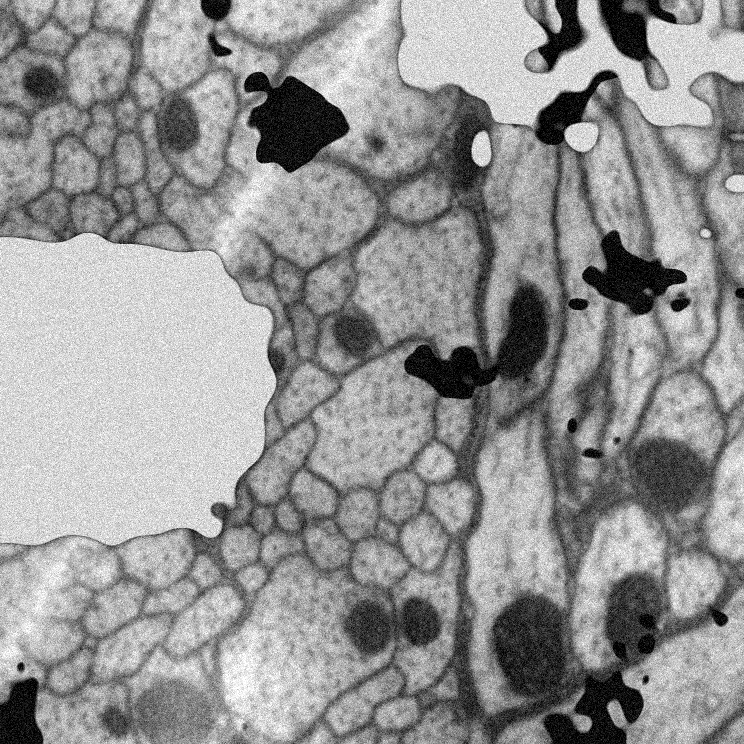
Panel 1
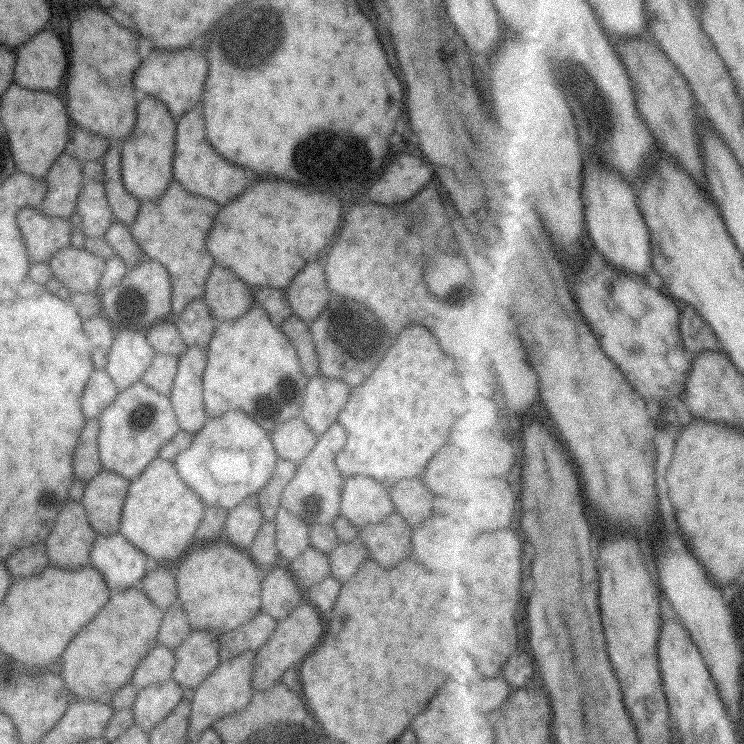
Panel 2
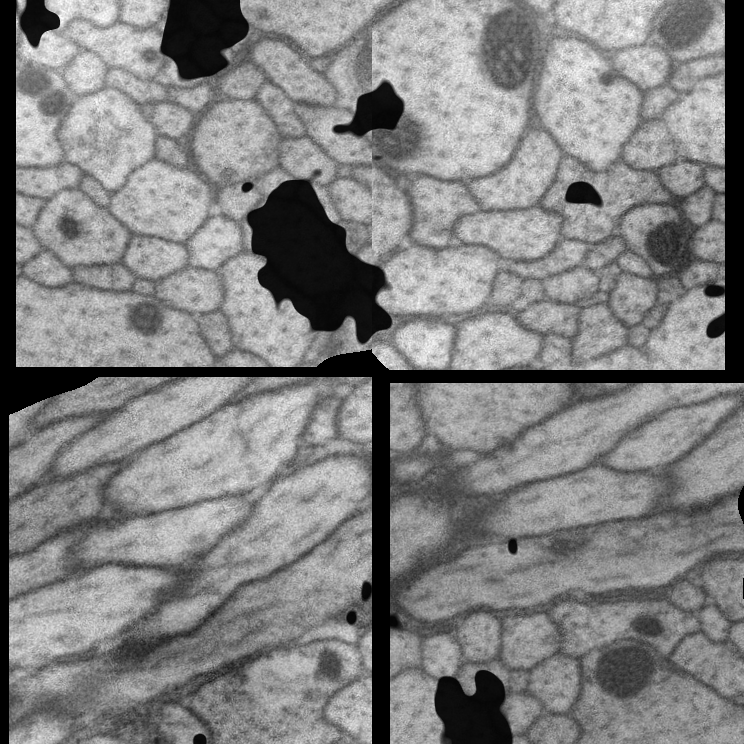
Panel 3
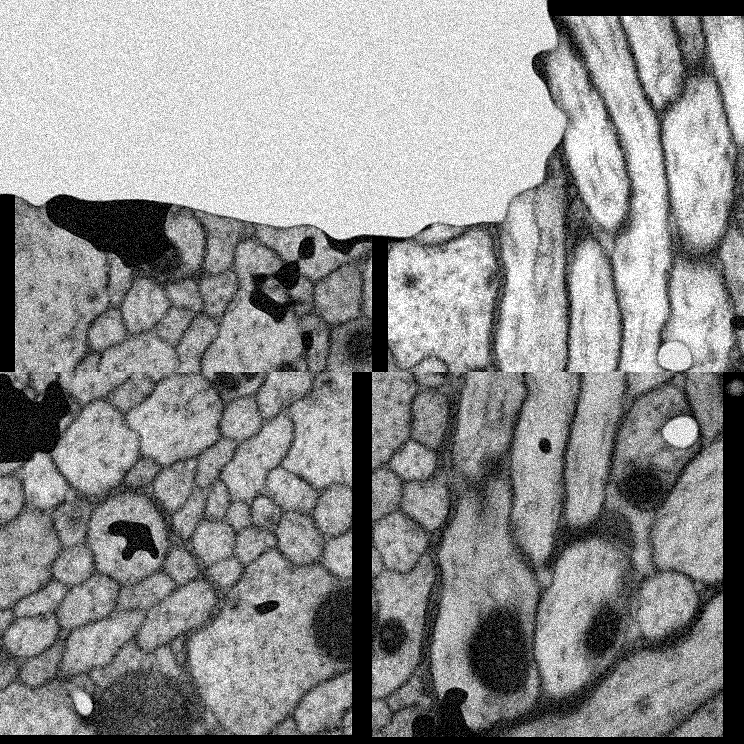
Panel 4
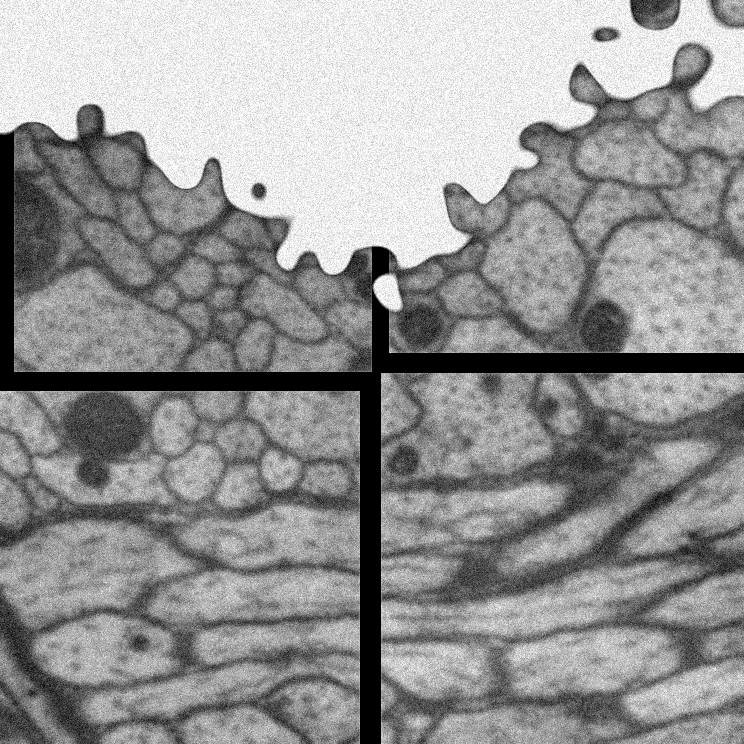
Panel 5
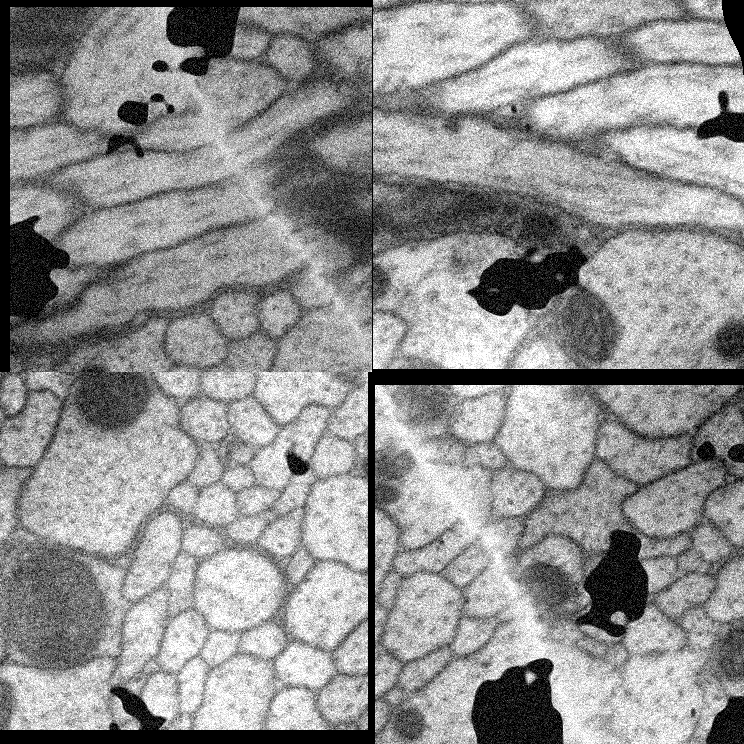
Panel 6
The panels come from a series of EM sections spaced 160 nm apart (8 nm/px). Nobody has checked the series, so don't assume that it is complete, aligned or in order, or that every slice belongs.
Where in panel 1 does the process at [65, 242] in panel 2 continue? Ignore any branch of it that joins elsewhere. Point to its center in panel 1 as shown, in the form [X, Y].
[74, 171]

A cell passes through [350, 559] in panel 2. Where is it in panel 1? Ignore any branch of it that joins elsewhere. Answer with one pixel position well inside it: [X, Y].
[276, 544]

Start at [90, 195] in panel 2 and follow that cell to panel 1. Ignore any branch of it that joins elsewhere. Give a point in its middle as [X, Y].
[129, 155]

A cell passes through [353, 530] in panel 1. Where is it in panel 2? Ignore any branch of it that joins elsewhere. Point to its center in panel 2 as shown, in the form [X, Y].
[411, 499]

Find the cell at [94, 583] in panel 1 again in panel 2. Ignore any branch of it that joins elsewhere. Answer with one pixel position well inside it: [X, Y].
[174, 628]

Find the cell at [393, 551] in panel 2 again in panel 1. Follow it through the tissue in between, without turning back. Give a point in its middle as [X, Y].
[324, 545]

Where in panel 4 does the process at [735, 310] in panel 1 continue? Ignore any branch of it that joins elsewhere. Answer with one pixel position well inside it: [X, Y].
[712, 408]

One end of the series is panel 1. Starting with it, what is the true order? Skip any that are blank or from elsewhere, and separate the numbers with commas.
1, 4, 5, 6, 3, 2

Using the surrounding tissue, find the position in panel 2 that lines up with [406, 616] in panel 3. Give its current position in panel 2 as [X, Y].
[510, 386]

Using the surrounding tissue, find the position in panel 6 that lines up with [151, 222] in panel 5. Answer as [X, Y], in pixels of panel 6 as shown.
[190, 576]

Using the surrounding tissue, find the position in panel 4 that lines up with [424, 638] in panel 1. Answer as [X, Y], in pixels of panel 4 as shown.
[397, 641]

